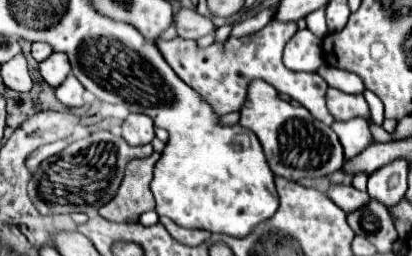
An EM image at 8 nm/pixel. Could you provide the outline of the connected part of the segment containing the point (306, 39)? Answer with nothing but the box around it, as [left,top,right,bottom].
[284,31,324,71]

